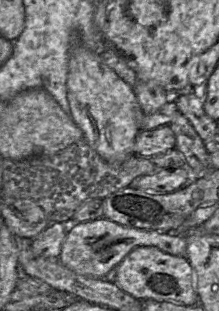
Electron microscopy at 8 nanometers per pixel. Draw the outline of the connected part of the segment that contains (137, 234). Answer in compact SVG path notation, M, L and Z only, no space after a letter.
M103 217L93 221L72 223L69 224L62 243L59 261L78 275L102 279L130 251L140 246L155 246L168 254L186 257L186 234L125 227Z

